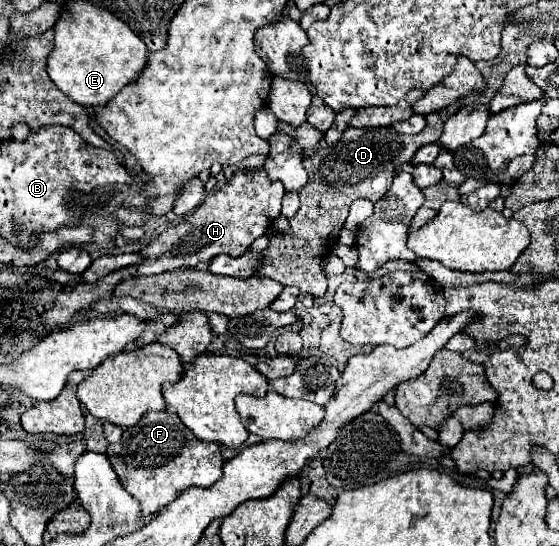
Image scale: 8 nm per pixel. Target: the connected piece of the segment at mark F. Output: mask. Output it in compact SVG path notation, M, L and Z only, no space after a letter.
M171 411L147 413L135 427L123 431L119 443L107 447L107 455L123 489L141 503L143 515L159 513L191 485L209 487L221 477L223 467L219 445L197 439Z

